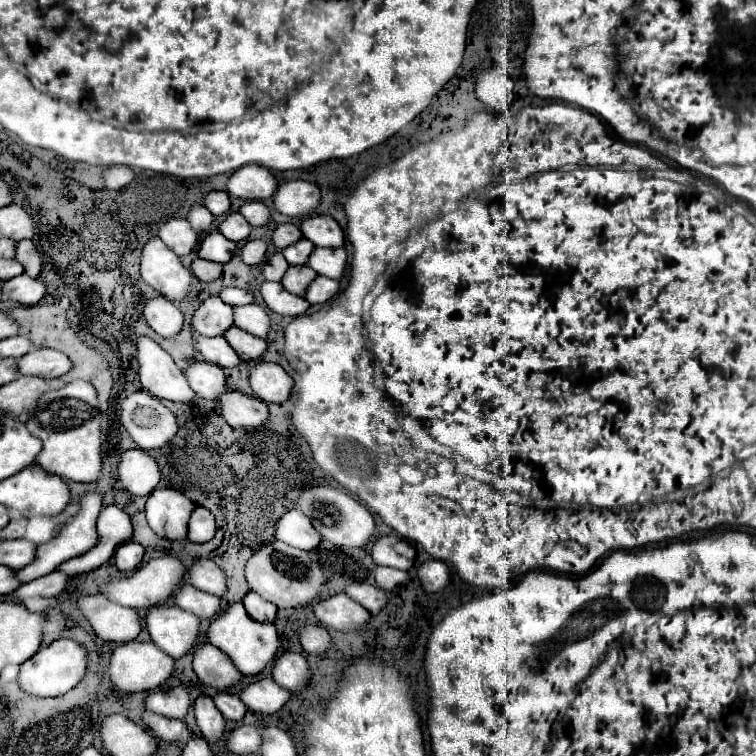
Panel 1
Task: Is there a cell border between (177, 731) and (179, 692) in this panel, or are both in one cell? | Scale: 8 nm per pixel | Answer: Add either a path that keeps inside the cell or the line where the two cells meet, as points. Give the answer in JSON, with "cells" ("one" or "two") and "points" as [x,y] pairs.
{"cells":"two","points":[[146,710],[148,710],[150,713],[161,715],[162,717],[184,720]]}

